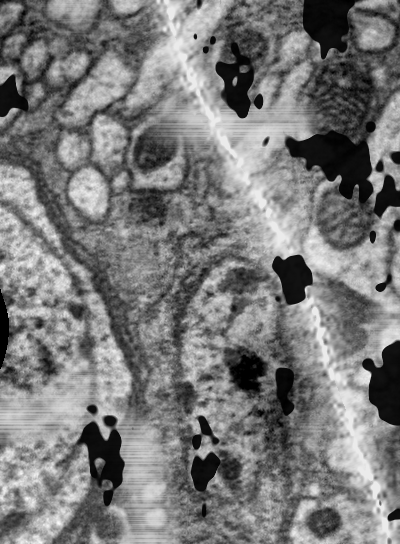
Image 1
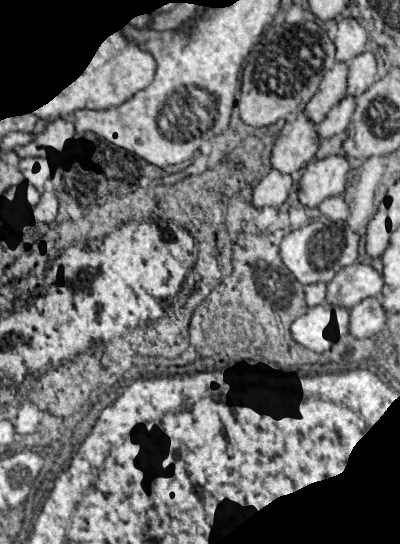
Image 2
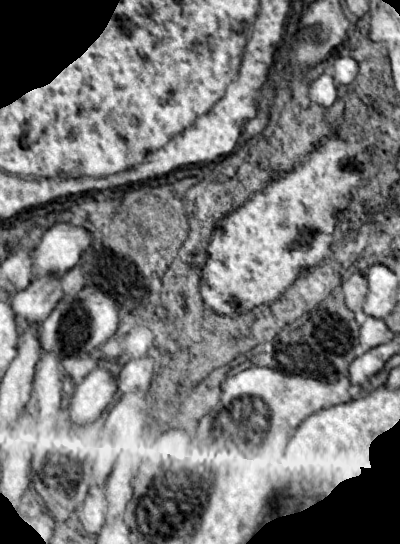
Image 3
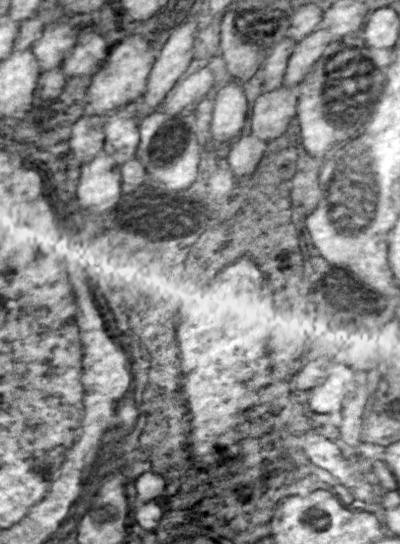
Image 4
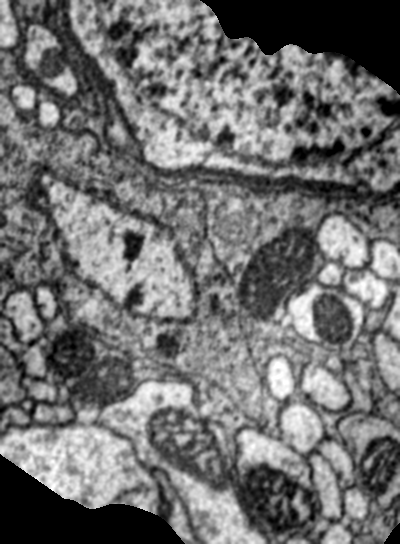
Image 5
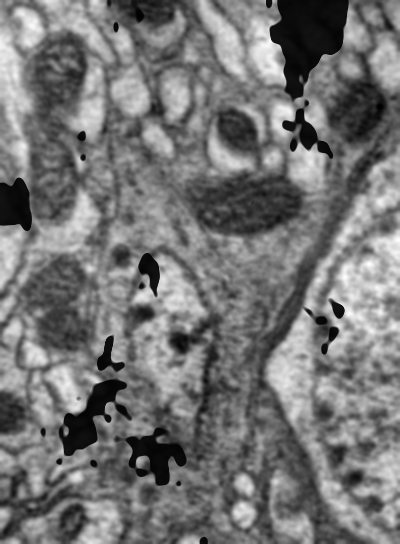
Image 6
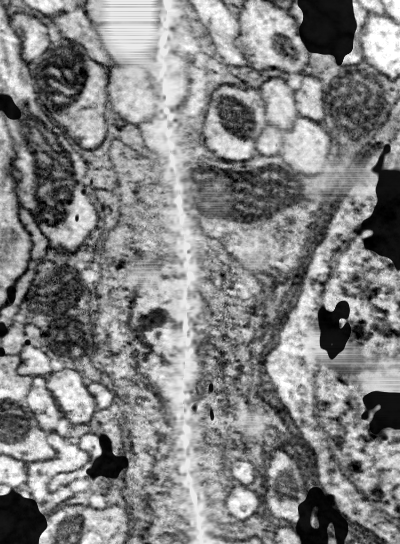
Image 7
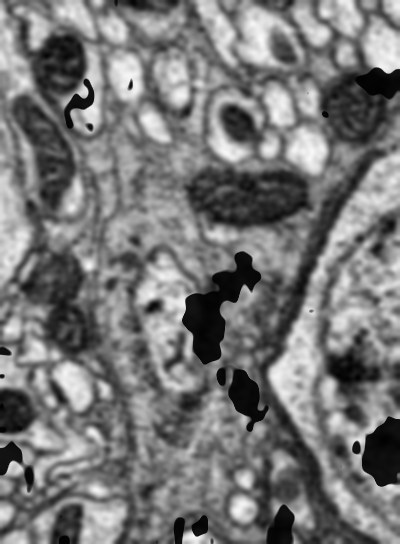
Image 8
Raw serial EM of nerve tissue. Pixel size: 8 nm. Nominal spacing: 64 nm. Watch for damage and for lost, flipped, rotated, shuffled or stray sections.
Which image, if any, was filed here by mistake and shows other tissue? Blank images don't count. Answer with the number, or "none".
none

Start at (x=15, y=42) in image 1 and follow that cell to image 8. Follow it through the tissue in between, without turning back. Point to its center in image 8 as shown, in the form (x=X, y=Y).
(x=370, y=2)

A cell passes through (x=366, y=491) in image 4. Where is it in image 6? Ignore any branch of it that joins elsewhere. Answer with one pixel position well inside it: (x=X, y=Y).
(x=36, y=462)

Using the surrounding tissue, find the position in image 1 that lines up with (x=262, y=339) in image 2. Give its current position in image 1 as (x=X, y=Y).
(x=107, y=244)

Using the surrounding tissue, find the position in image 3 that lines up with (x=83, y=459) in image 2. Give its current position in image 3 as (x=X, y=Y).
(x=262, y=62)

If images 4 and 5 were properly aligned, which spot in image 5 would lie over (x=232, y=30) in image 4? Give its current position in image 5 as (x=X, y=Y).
(x=385, y=433)

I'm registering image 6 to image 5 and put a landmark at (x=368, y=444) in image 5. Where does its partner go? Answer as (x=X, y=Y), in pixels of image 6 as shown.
(x=155, y=35)

